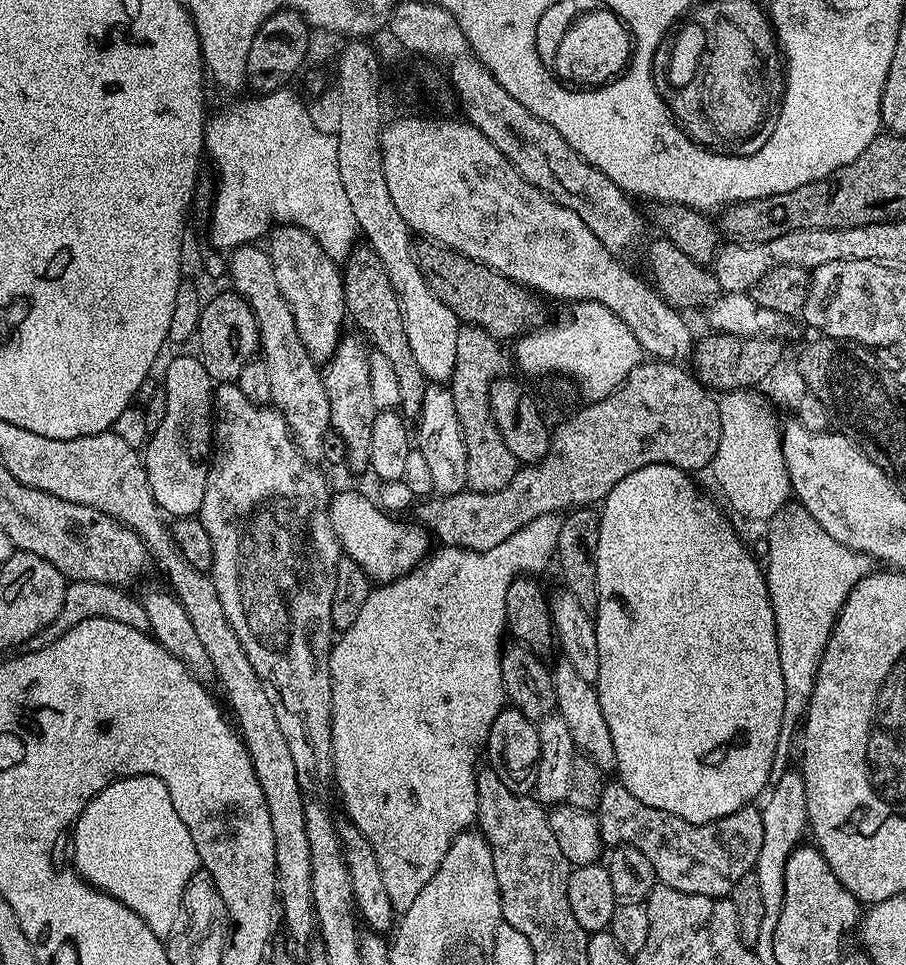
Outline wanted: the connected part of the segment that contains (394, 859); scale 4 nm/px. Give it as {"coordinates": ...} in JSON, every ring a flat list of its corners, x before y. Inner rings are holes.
{"coordinates":[[546,513,528,522,522,529,515,531,489,550,471,551,463,538,452,540,448,549,427,570,419,576,411,576,406,582,395,584,393,588,381,588,369,591,362,602,362,610,358,610,358,618,349,628,343,629,344,636,335,641,328,656,328,752,330,768,336,771,340,779,343,799,358,816,362,826,368,831,368,837,374,842,374,850,378,854,378,862,382,870,382,878,386,882,388,903,400,914,406,914,422,898,422,894,432,884,432,879,442,870,455,851,455,847,463,841,465,834,474,830,476,816,476,748,483,749,488,739,488,731,498,718,498,714,506,707,506,693,502,682,502,666,500,658,502,649,498,645,506,639,507,610,506,595,512,581,521,575,535,575,545,568,555,555,558,536,563,519,557,513]]}

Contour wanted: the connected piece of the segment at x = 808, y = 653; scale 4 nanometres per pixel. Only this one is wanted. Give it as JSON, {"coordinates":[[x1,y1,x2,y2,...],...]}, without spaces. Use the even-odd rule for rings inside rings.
{"coordinates":[[799,502,789,503,771,518,768,528,768,568,766,564,766,579,768,582,768,597,774,610,776,637,778,638,778,658,782,662,782,682,786,682,786,710,784,711,784,727,791,730,801,723,805,715,808,700,816,685,816,671,820,668,820,660,832,637,832,627,840,617,842,606,848,601,848,596,858,586,858,582,873,571,874,564,863,552,856,552,841,544,832,544,804,511]]}

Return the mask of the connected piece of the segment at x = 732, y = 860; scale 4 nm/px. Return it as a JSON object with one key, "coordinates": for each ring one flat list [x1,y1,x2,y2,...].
{"coordinates":[[608,782,603,785,598,807,600,834,605,845,624,845,639,850,649,859,656,879,661,884,686,894,717,898,727,897,734,885,755,869,758,850,762,850,760,813,761,809,757,805,751,804,713,823,690,823,676,814,669,814,664,810,655,809,654,806,647,806,646,802,634,798,634,794,630,794,630,790,626,790,626,786,619,782,613,782,613,784]]}

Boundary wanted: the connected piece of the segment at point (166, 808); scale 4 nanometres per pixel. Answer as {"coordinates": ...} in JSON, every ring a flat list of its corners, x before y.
{"coordinates":[[127,776,90,802,78,830,76,851,72,853,71,862,74,875,82,883,129,907,146,922,146,926,150,926,165,946,166,938,163,937,172,924,189,922,186,893,193,877,203,869,203,864,196,841,185,820,181,819,181,811,173,803,173,796,164,781,153,776]]}

